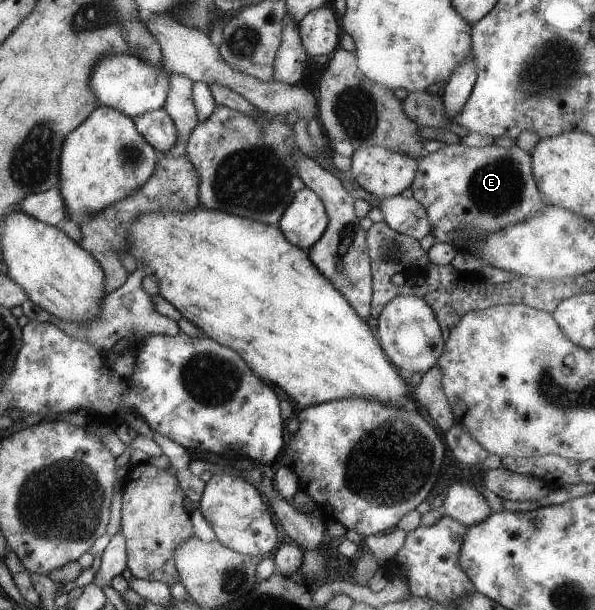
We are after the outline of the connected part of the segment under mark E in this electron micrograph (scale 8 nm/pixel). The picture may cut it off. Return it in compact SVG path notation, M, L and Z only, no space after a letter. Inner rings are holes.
M460 143L444 145L436 152L424 154L417 164L418 170L410 190L412 198L426 209L431 233L436 241L452 243L457 240L457 236L451 232L460 230L462 233L481 233L484 237L522 223L528 217L533 218L545 209L546 205L540 201L538 185L532 174L530 153L515 144L511 147L488 145L480 148L465 147Z

